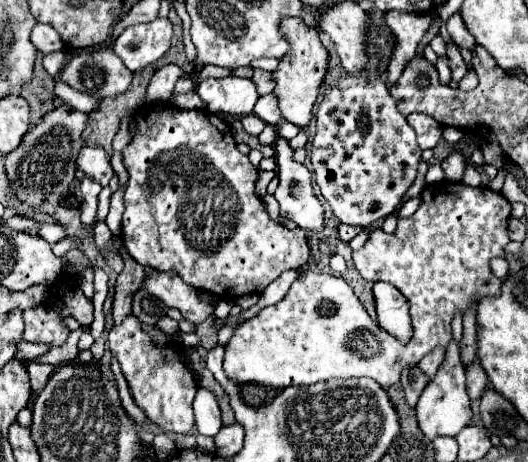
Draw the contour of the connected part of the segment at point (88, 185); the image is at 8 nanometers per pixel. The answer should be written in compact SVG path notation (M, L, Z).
M84 174L80 178L80 190L82 190L82 208L80 208L82 224L92 226L96 220L96 204L98 204L98 194L100 194L102 186Z

